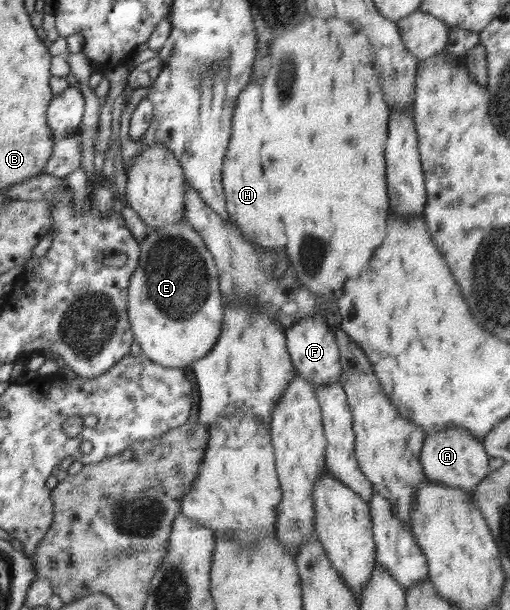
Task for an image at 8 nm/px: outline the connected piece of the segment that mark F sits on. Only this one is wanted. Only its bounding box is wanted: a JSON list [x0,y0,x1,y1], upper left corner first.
[285,313,342,388]

